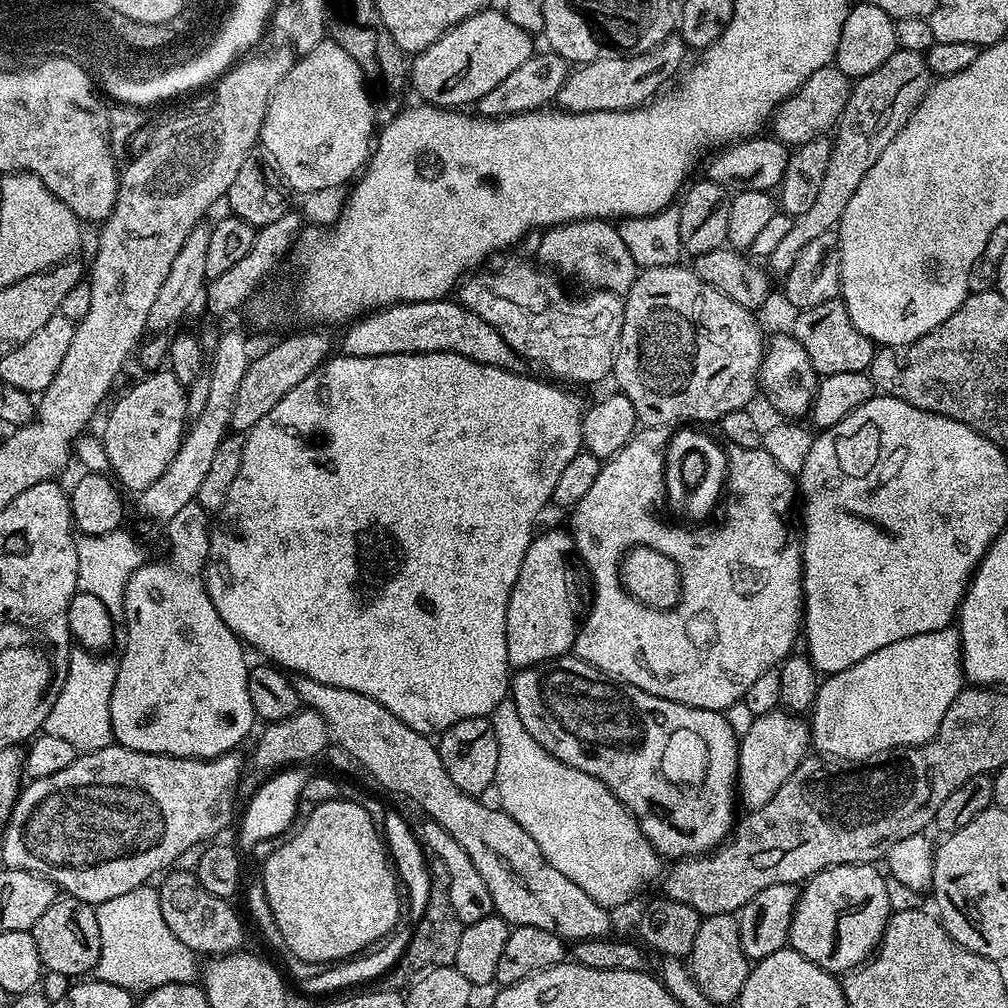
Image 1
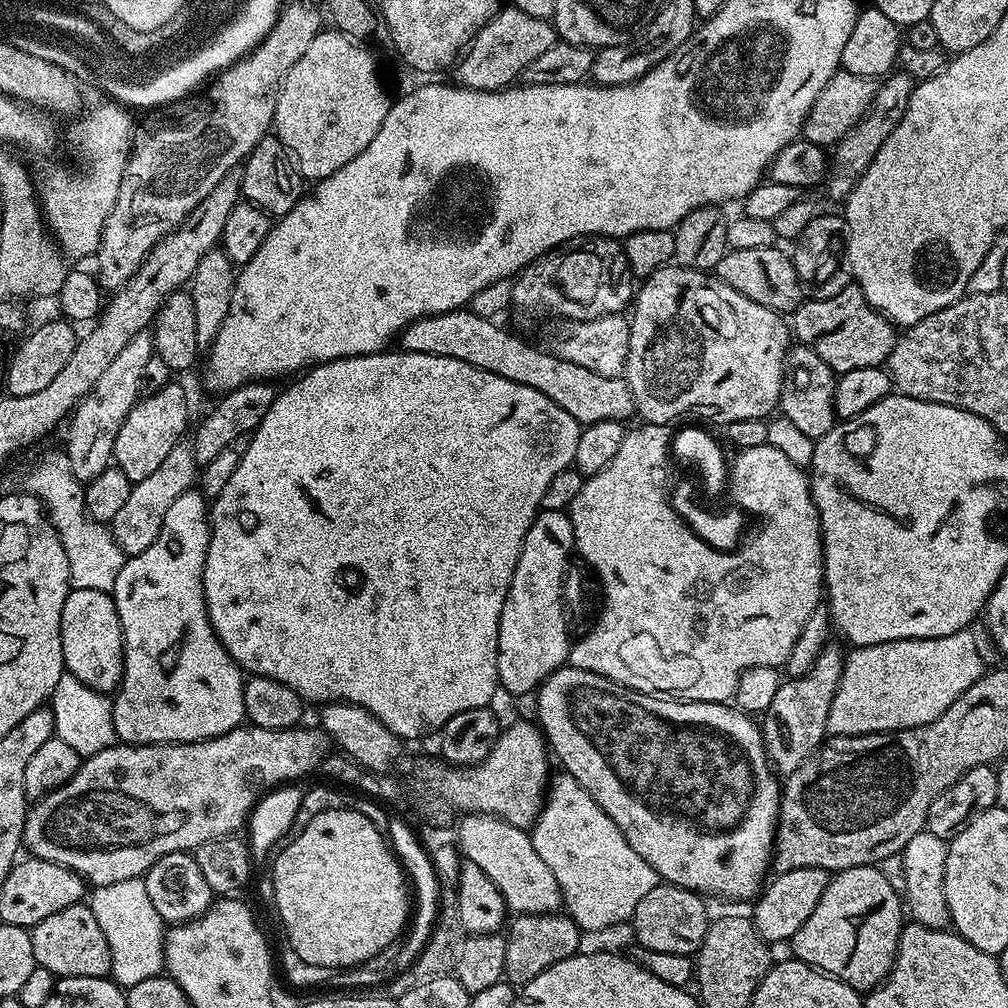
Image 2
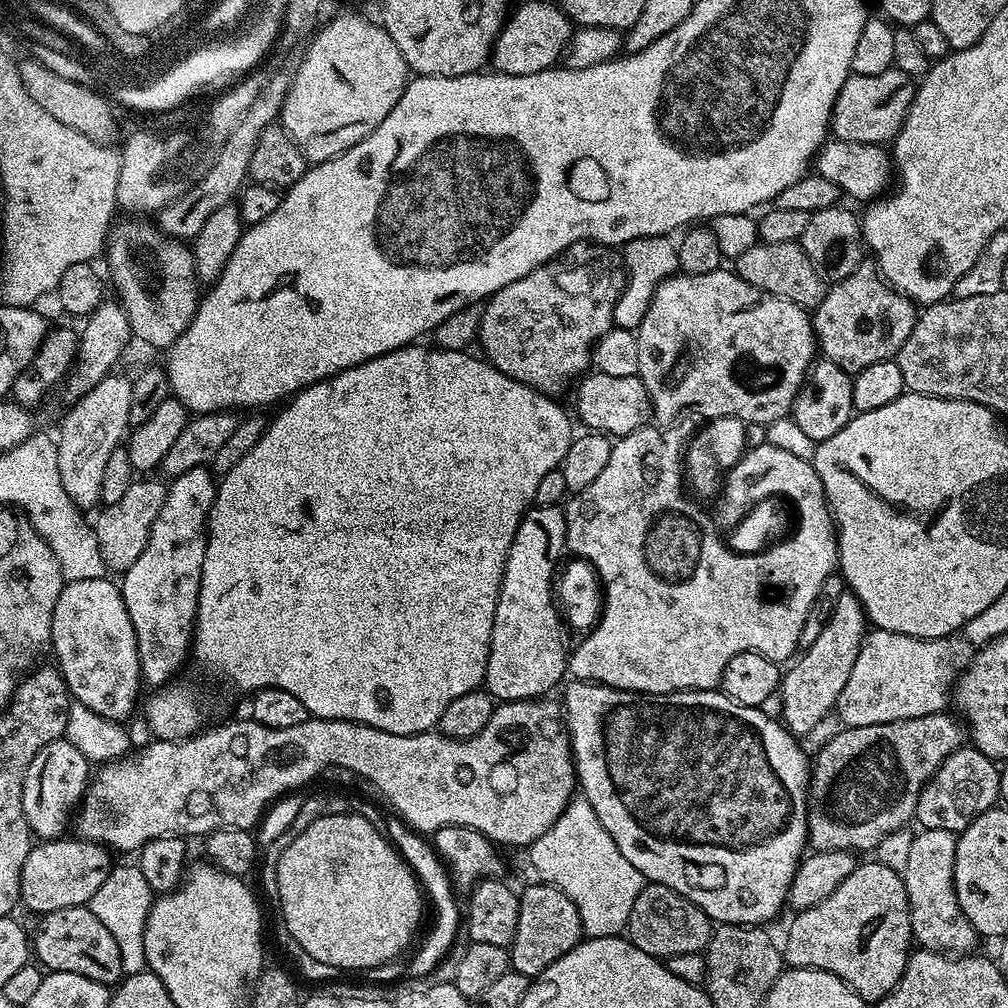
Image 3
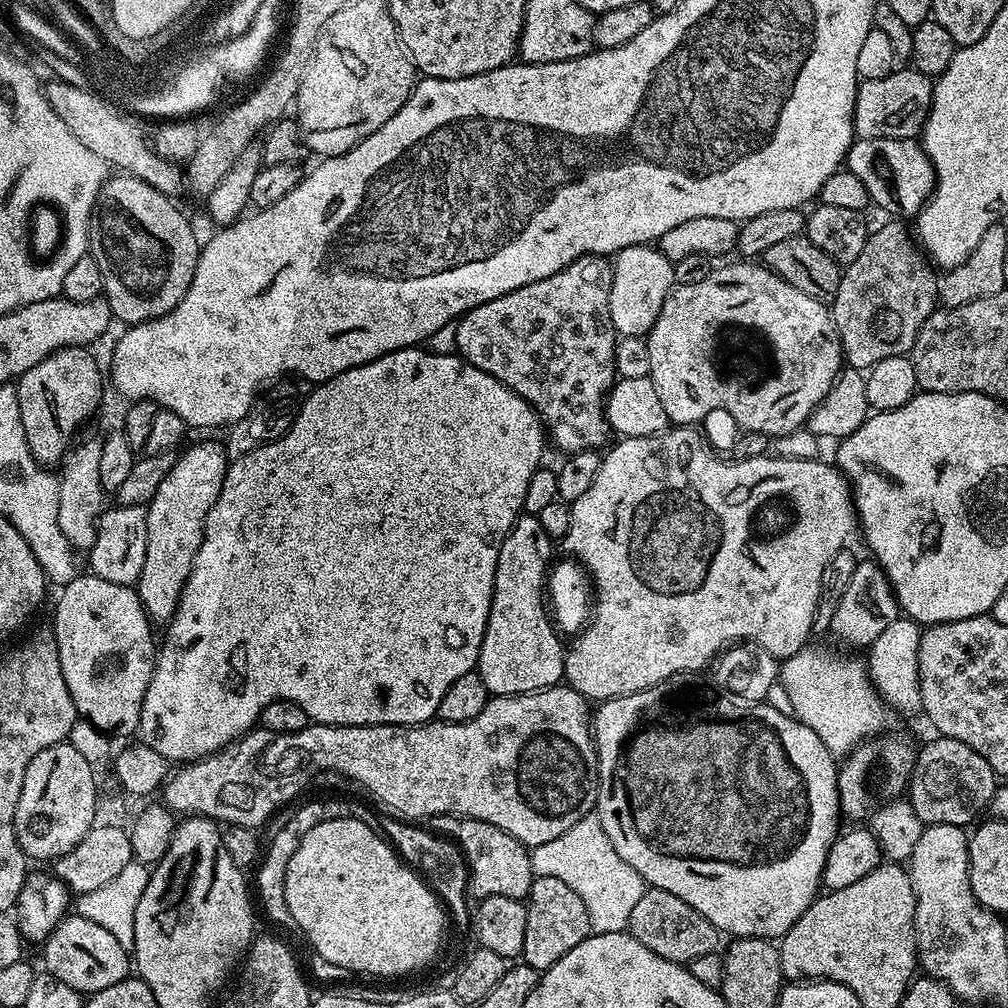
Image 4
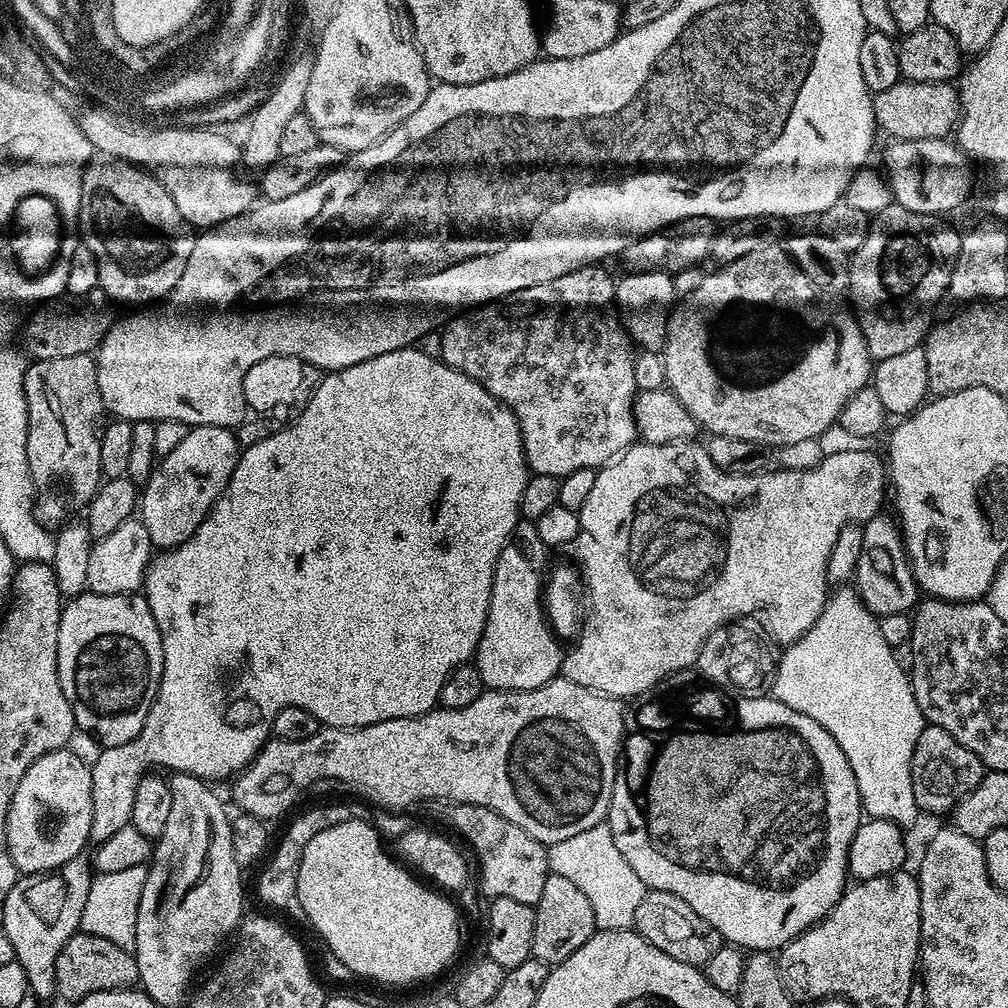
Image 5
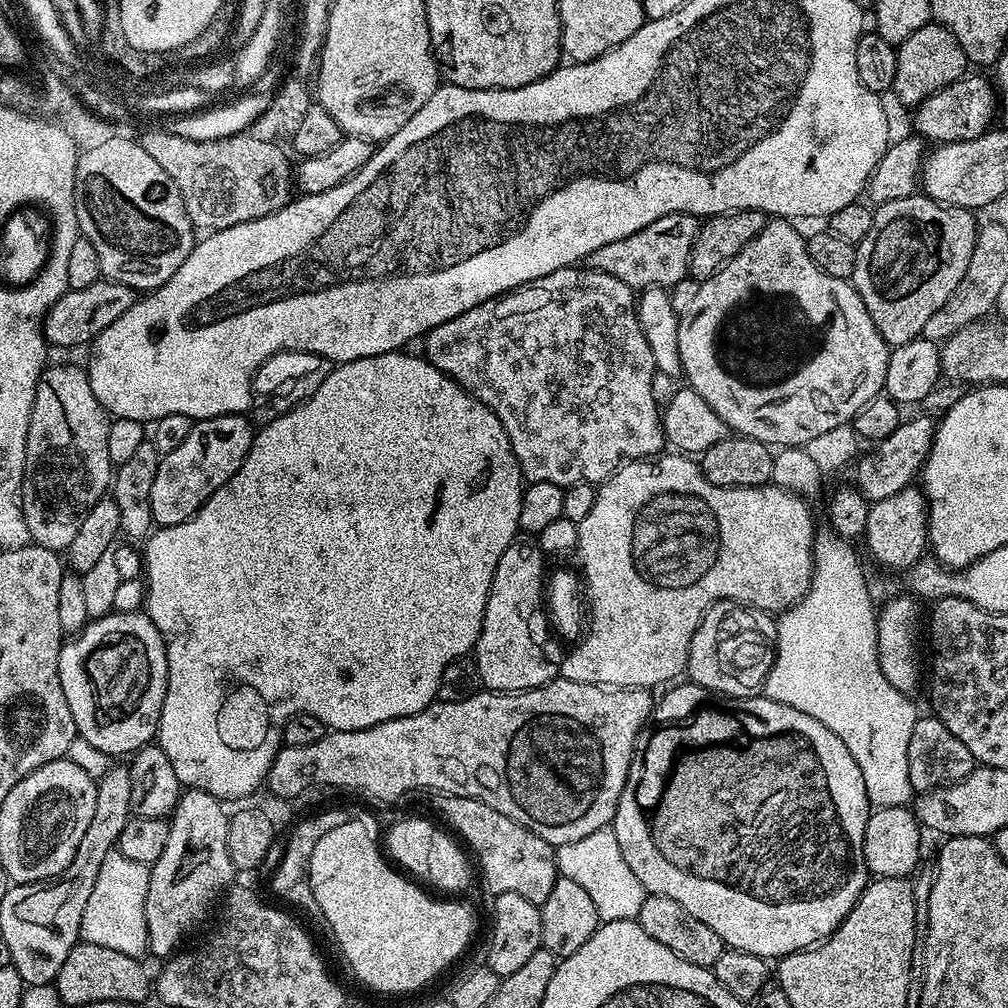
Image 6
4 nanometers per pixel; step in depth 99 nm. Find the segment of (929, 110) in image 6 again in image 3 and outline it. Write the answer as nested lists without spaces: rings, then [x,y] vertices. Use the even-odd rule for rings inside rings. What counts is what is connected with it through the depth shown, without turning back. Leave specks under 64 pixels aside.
[[[894,67],[887,68],[882,74],[849,74],[832,107],[831,135],[846,142],[887,145],[899,134],[912,99],[916,97],[916,89],[913,77]]]

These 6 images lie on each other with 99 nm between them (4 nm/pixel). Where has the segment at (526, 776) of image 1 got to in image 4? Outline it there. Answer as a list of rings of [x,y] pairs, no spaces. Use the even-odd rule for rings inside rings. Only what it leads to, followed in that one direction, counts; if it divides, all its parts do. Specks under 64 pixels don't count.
[[[595,814],[583,816],[566,834],[554,838],[551,842],[542,842],[542,846],[531,849],[532,871],[536,876],[549,876],[566,882],[582,903],[586,905],[586,914],[590,914],[590,926],[595,934],[614,934],[627,929],[630,913],[638,898],[642,898],[646,887],[642,877],[614,850],[614,842],[606,838],[602,822]]]

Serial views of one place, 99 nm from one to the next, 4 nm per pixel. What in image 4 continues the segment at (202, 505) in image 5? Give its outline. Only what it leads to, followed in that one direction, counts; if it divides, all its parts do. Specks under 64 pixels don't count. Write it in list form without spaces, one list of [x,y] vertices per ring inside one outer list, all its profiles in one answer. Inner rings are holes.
[[[200,440],[190,444],[177,455],[170,474],[162,478],[162,486],[158,486],[154,498],[146,505],[146,562],[142,562],[142,574],[134,587],[149,620],[160,626],[167,625],[176,613],[192,563],[202,546],[204,523],[222,490],[230,463],[223,443]]]

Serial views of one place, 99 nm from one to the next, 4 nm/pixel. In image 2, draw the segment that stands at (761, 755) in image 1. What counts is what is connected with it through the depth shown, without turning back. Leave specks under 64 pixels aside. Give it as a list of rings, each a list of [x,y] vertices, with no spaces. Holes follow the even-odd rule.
[[[829,642],[822,650],[822,654],[818,654],[814,666],[807,674],[785,679],[781,683],[778,694],[774,694],[774,702],[770,702],[770,706],[762,713],[764,749],[768,751],[768,759],[777,773],[787,774],[798,770],[798,766],[802,766],[802,762],[806,762],[806,758],[810,758],[829,735],[830,702],[834,702],[834,694],[838,690],[838,682],[842,678],[845,659],[845,649],[840,649],[836,642]]]

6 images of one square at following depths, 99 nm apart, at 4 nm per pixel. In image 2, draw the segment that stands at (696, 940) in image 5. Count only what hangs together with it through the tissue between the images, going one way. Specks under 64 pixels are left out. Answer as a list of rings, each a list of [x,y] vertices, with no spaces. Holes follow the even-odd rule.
[[[661,882],[645,894],[642,902],[634,910],[630,927],[636,935],[635,943],[641,948],[658,950],[662,954],[682,954],[692,956],[700,951],[710,923],[705,897],[689,888],[679,888],[677,884]]]

